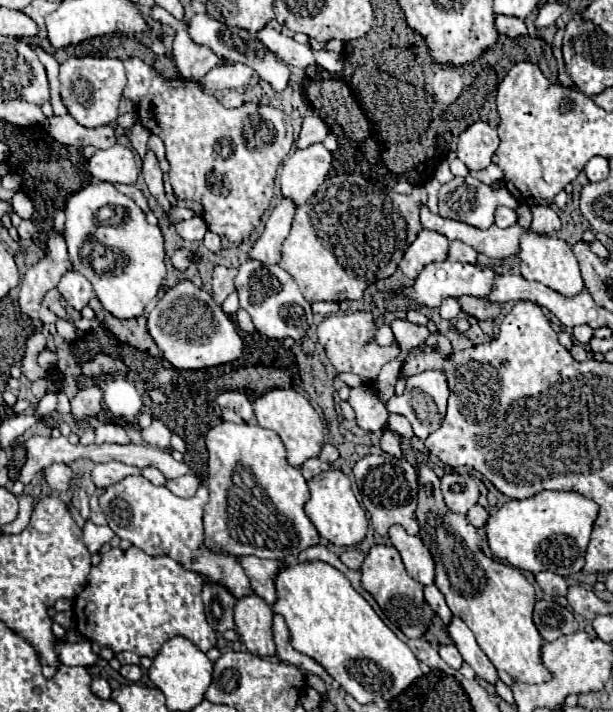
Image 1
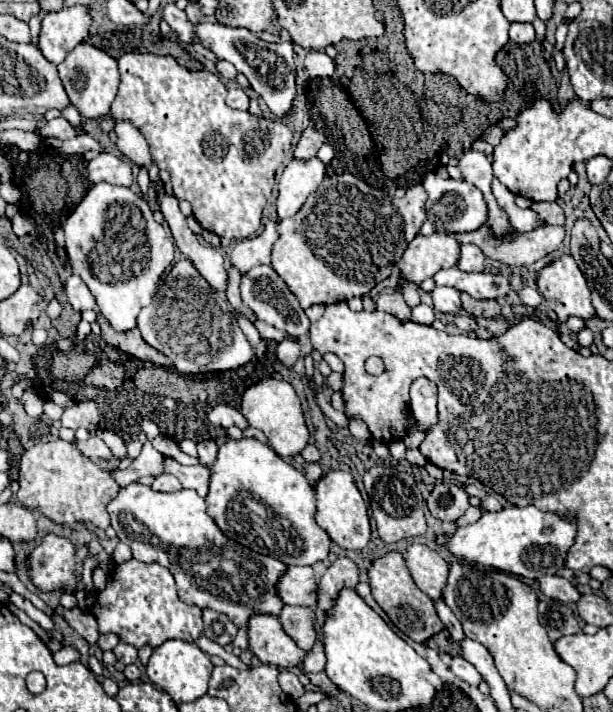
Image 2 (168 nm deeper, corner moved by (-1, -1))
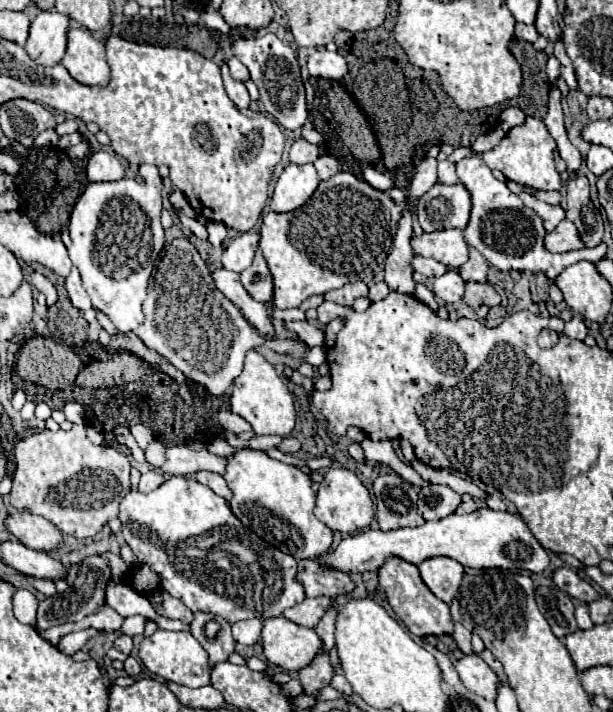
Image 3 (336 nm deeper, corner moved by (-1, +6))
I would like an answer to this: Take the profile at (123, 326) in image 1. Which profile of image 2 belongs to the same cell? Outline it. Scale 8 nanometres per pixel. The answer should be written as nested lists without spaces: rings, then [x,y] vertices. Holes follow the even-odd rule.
[[[98,315],[98,325],[102,327],[102,339],[108,345],[112,345],[112,347],[116,347],[116,349],[120,349],[120,351],[124,351],[124,353],[140,359],[140,361],[150,361],[150,363],[154,363],[158,367],[172,367],[172,363],[168,361],[168,357],[164,357],[160,351],[152,349],[142,339],[142,335],[140,335],[138,329],[130,329],[130,331],[118,333],[118,331],[114,331],[108,325],[108,321],[102,315]]]

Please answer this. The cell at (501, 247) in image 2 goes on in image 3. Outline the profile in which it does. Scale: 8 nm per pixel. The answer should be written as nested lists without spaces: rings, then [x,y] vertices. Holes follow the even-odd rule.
[[[564,218],[556,226],[556,230],[552,230],[544,236],[544,248],[554,252],[554,254],[560,254],[560,252],[570,252],[570,250],[584,248],[584,244],[580,242],[580,236],[576,234],[576,226],[570,220]]]

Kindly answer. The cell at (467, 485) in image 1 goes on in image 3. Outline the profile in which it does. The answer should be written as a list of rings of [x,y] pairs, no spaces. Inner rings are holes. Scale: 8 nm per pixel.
[[[430,484],[420,490],[418,498],[418,514],[424,520],[440,520],[452,514],[462,502],[462,496],[454,492],[450,486]]]

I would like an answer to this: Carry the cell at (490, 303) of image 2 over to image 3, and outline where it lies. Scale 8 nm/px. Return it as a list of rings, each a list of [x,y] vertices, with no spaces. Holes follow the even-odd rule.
[[[466,282],[466,294],[464,294],[464,302],[468,306],[472,306],[474,310],[478,310],[482,304],[492,308],[492,306],[498,306],[500,304],[500,296],[498,292],[486,282],[486,284],[480,284],[480,282]]]

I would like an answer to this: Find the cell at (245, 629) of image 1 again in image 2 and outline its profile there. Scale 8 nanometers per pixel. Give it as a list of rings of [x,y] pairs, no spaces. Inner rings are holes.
[[[274,615],[250,617],[248,635],[250,635],[250,649],[266,665],[292,669],[292,667],[298,667],[306,657],[304,649],[300,649],[284,633],[278,617]]]

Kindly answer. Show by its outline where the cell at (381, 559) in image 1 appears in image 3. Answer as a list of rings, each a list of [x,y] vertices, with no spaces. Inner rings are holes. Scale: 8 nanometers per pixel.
[[[390,556],[378,570],[378,582],[380,588],[386,594],[386,600],[390,602],[392,610],[396,612],[396,616],[406,624],[406,628],[416,634],[416,636],[440,636],[440,634],[452,634],[452,616],[450,616],[450,608],[448,604],[440,602],[438,598],[432,598],[432,594],[428,594],[428,586],[424,586],[420,572],[414,564],[398,558],[398,556]]]

